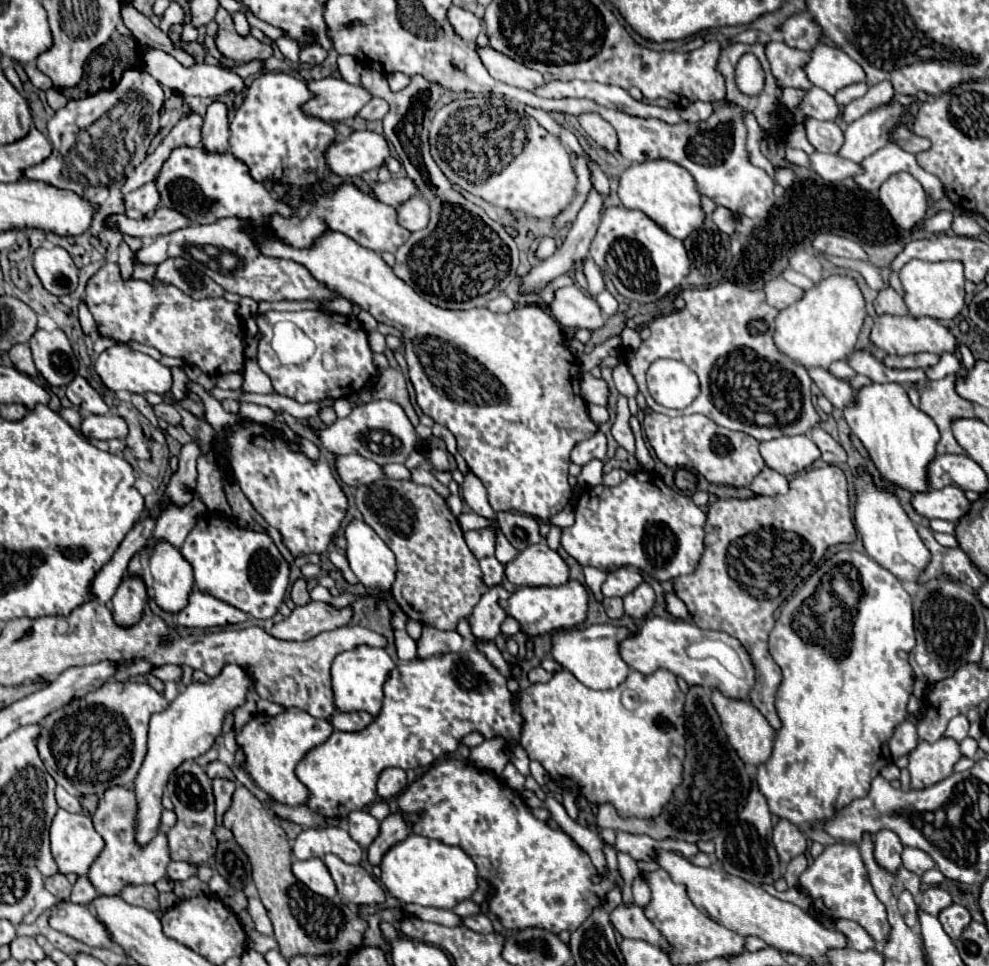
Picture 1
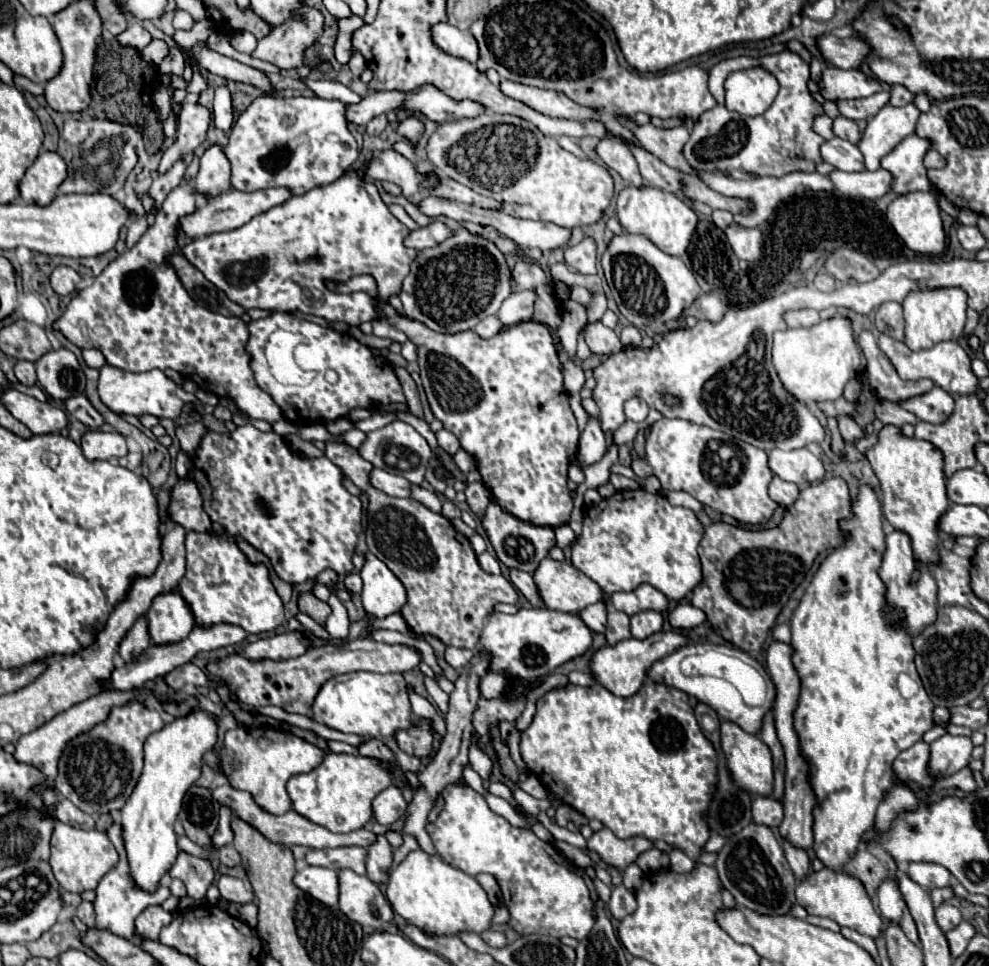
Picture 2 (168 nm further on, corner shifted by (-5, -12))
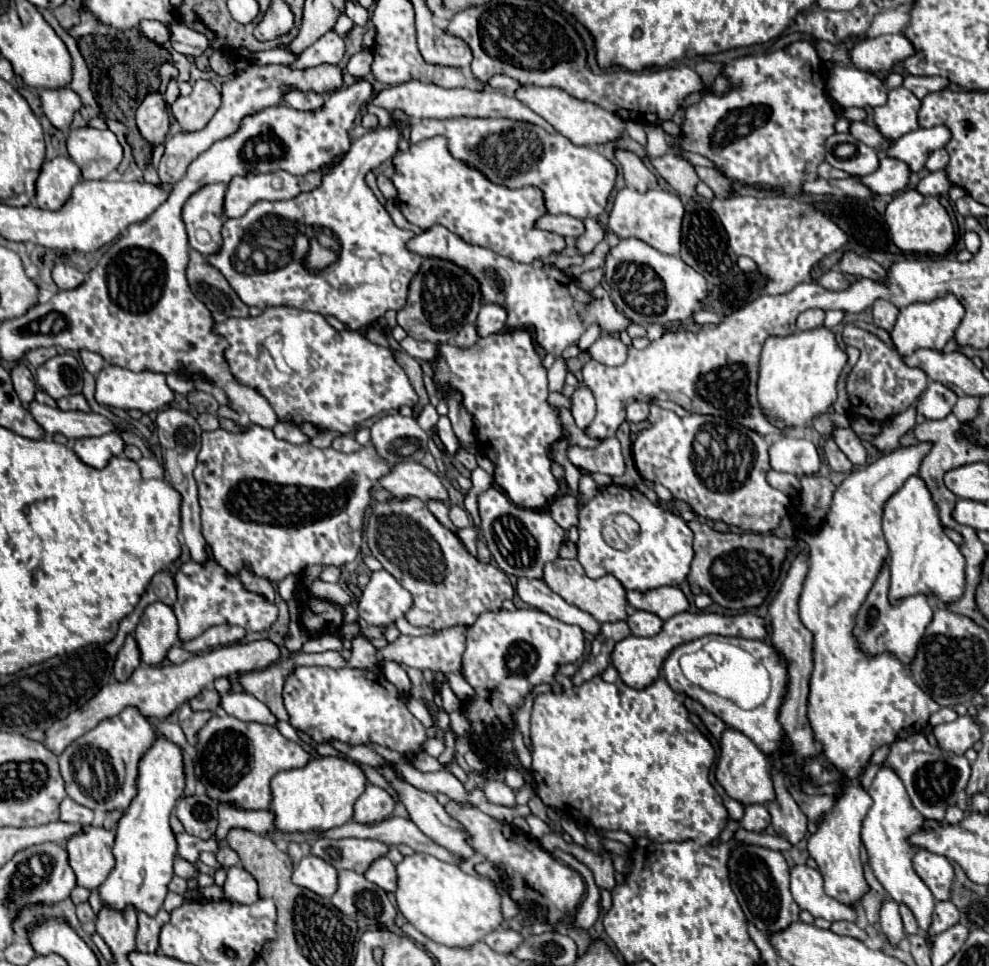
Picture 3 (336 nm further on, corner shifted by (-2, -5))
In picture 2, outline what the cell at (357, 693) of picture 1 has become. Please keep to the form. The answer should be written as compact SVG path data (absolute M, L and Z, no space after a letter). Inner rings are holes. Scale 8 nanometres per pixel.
M353 672L333 676L319 688L311 712L313 720L319 724L369 738L391 738L397 730L407 730L411 726L411 706L401 674Z

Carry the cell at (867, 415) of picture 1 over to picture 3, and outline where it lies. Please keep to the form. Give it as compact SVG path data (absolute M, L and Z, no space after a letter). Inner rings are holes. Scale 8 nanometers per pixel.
M912 475L900 491L896 491L884 505L882 521L884 537L890 549L890 601L924 593L934 595L942 603L950 603L964 593L964 557L956 543L952 543L940 523L940 511L920 475Z

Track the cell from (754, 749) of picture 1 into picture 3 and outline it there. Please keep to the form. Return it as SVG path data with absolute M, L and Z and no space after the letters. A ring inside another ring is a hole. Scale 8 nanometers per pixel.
M730 727L724 729L724 733L722 733L722 753L720 753L718 769L716 769L716 779L726 789L726 793L732 799L740 801L742 805L750 805L750 803L766 805L768 801L772 801L776 797L766 755L756 747L756 743L752 739L748 739L744 733L730 729Z

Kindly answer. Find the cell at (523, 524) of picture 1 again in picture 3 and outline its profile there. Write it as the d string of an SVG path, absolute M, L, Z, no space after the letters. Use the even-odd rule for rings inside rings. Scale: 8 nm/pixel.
M490 487L486 493L482 493L478 497L478 505L482 517L480 529L498 567L514 577L540 579L544 565L558 557L558 549L564 541L564 529L554 523L548 511L516 507L498 487Z

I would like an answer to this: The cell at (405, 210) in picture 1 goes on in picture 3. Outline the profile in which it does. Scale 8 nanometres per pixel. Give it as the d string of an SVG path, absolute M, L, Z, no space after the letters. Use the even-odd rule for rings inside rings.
M434 225L412 237L406 247L422 257L448 259L468 269L480 281L484 303L498 303L506 307L506 327L534 329L536 343L554 357L560 357L568 345L576 343L592 323L600 323L602 333L618 333L630 325L630 321L614 309L612 299L600 285L586 293L578 287L576 279L570 279L542 259L536 259L534 263L514 263L512 259L506 259L504 255L498 255L486 247L466 243L462 237L454 235L442 225Z

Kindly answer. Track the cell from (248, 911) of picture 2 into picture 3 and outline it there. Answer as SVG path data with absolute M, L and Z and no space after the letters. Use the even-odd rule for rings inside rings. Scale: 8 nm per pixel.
M232 867L232 869L227 870L224 893L226 893L226 899L232 903L250 905L258 899L256 879L246 869Z

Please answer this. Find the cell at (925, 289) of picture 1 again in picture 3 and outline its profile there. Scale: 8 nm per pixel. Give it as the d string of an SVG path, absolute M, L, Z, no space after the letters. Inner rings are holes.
M944 295L928 303L912 303L904 309L900 309L900 317L890 333L894 347L900 355L910 355L912 351L926 347L926 349L942 349L952 337L956 327L960 325L964 317L964 307L954 295Z

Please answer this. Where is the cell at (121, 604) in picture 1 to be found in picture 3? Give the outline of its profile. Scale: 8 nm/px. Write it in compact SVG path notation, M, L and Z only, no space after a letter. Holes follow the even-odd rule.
M128 635L122 649L118 651L118 657L114 663L114 677L118 681L126 681L138 665L140 665L140 649L138 649L134 635Z

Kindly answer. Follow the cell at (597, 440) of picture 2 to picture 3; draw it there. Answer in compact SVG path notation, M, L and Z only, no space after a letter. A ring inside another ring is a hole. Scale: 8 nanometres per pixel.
M578 387L576 393L572 395L572 417L576 421L578 429L586 429L596 415L596 403L594 397L588 389Z

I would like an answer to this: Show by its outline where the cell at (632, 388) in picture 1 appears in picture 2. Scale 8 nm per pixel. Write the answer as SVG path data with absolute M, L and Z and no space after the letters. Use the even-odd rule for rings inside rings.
M631 398L629 402L625 402L625 416L627 420L633 422L643 422L649 414L649 406L645 402L641 402L641 398Z

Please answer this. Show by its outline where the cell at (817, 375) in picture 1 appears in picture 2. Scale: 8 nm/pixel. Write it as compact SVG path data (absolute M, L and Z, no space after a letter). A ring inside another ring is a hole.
M839 416L837 420L839 420L839 432L841 432L841 438L843 438L847 444L855 446L855 442L863 438L861 426L859 426L853 418L849 418L849 416Z

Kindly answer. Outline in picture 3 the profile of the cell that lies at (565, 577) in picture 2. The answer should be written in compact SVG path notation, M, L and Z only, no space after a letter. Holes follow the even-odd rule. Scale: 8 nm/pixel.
M558 557L550 563L546 563L544 581L554 593L558 593L562 599L566 599L566 603L590 613L600 623L626 619L626 589L622 587L622 583L614 575L590 579L590 577L586 577L582 565L576 559L560 559Z

